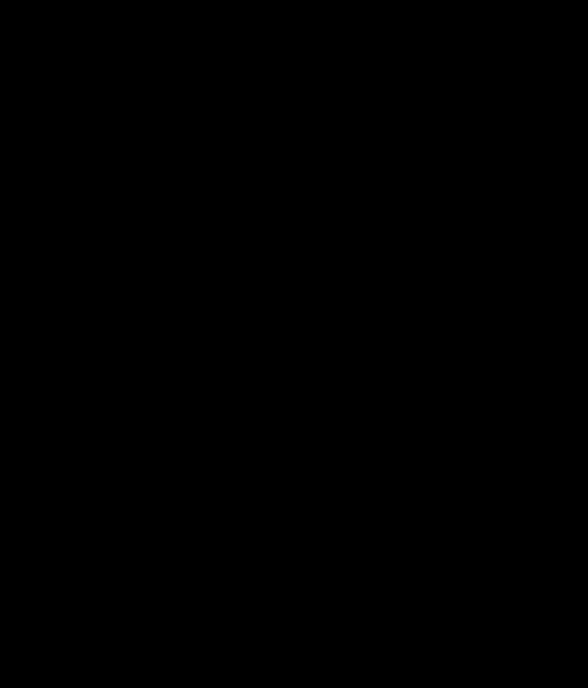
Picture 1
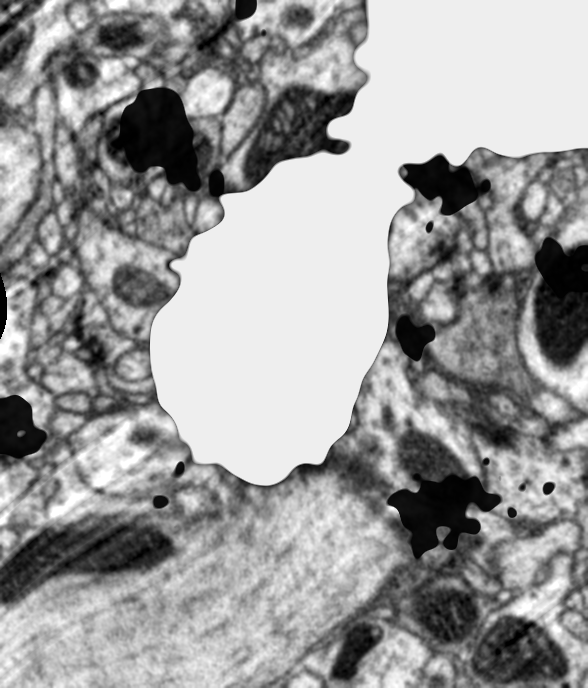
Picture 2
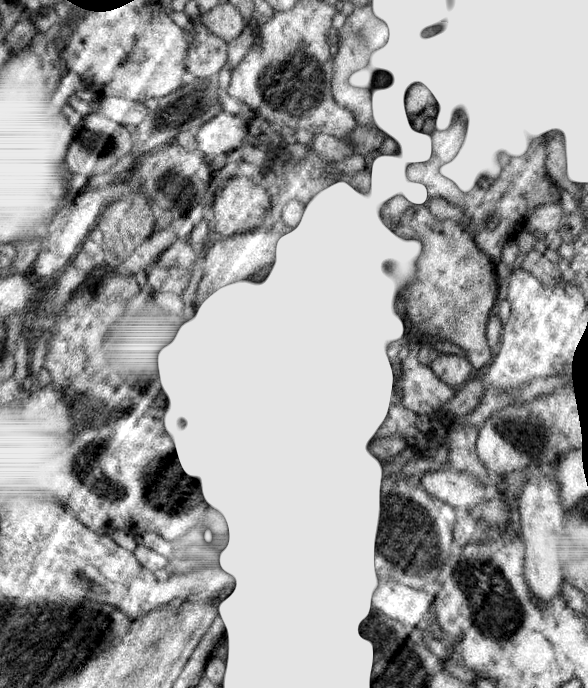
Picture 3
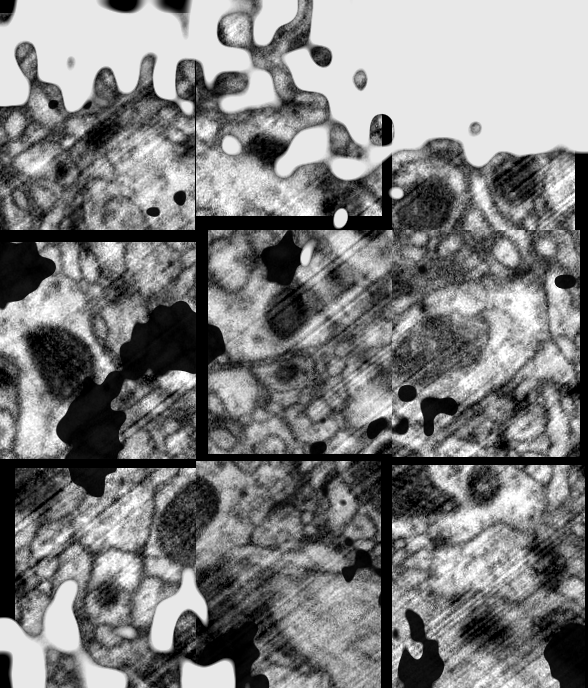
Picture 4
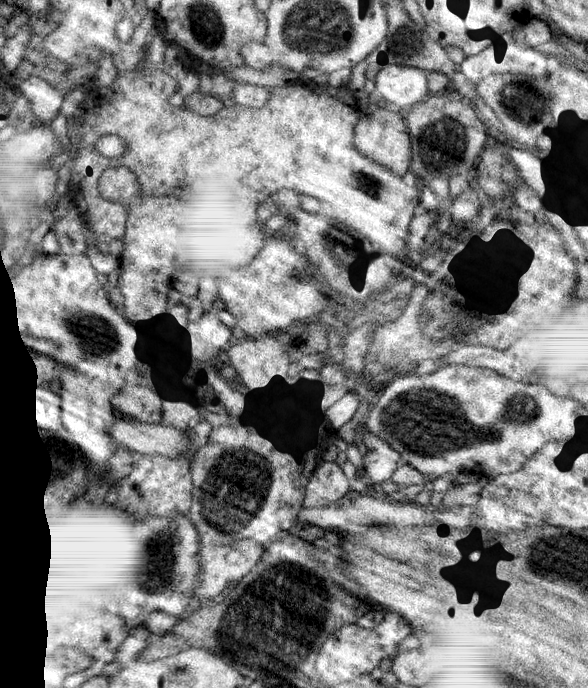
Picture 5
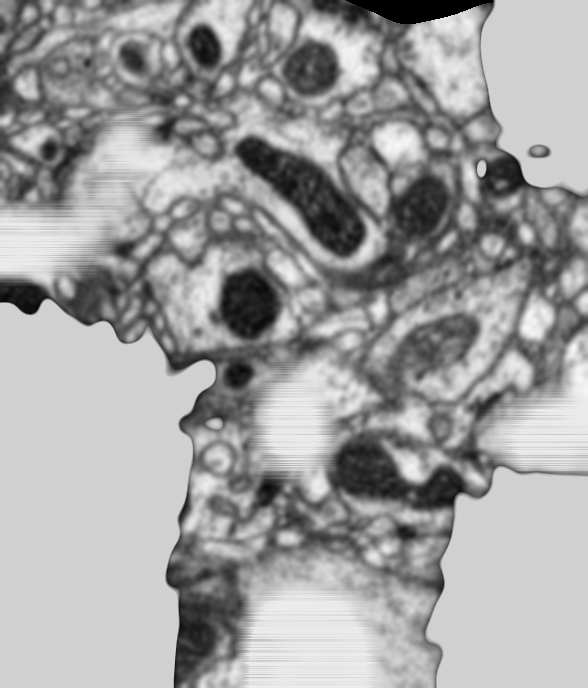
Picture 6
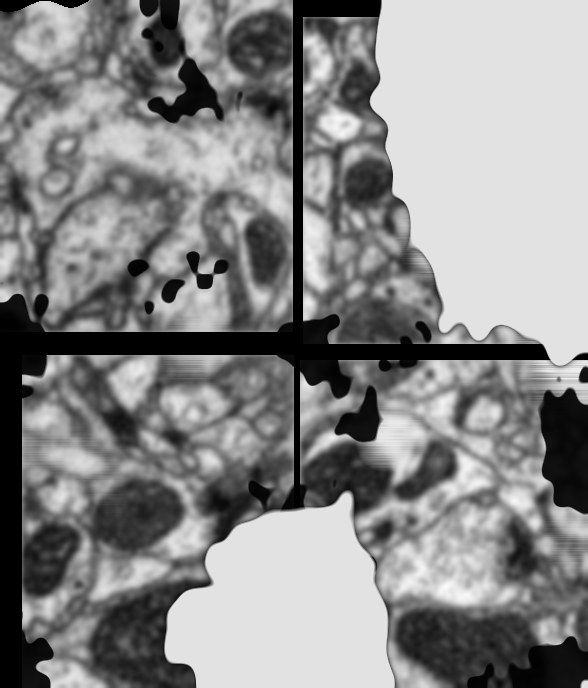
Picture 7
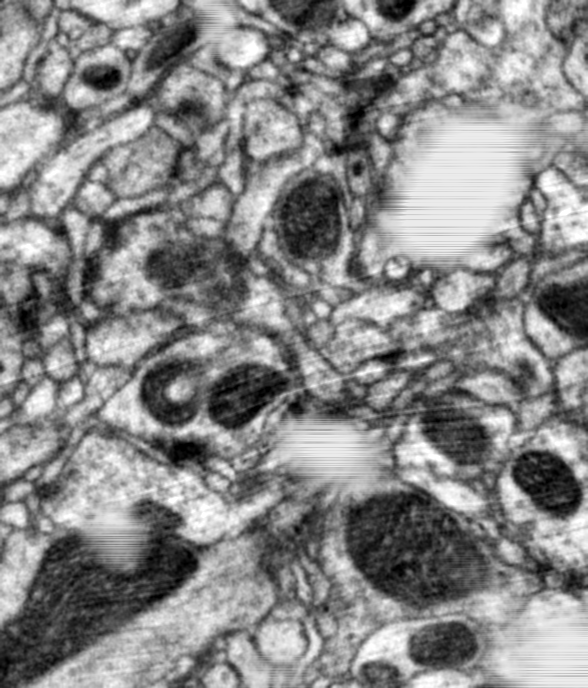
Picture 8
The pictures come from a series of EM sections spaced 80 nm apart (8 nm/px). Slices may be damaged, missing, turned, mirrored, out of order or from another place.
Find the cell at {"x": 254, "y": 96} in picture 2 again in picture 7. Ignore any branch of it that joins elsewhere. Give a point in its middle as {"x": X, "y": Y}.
{"x": 314, "y": 178}

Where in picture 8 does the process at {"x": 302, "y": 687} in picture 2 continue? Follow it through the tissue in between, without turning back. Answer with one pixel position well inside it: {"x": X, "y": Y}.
{"x": 280, "y": 643}

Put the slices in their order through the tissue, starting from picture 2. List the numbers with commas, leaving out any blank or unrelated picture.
2, 6, 4, 5, 7, 3, 8

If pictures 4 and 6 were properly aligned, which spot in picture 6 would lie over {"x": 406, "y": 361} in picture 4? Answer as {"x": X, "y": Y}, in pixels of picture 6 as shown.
{"x": 388, "y": 363}

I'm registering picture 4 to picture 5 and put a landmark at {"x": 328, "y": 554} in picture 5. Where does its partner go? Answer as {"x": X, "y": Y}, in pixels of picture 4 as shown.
{"x": 266, "y": 596}

